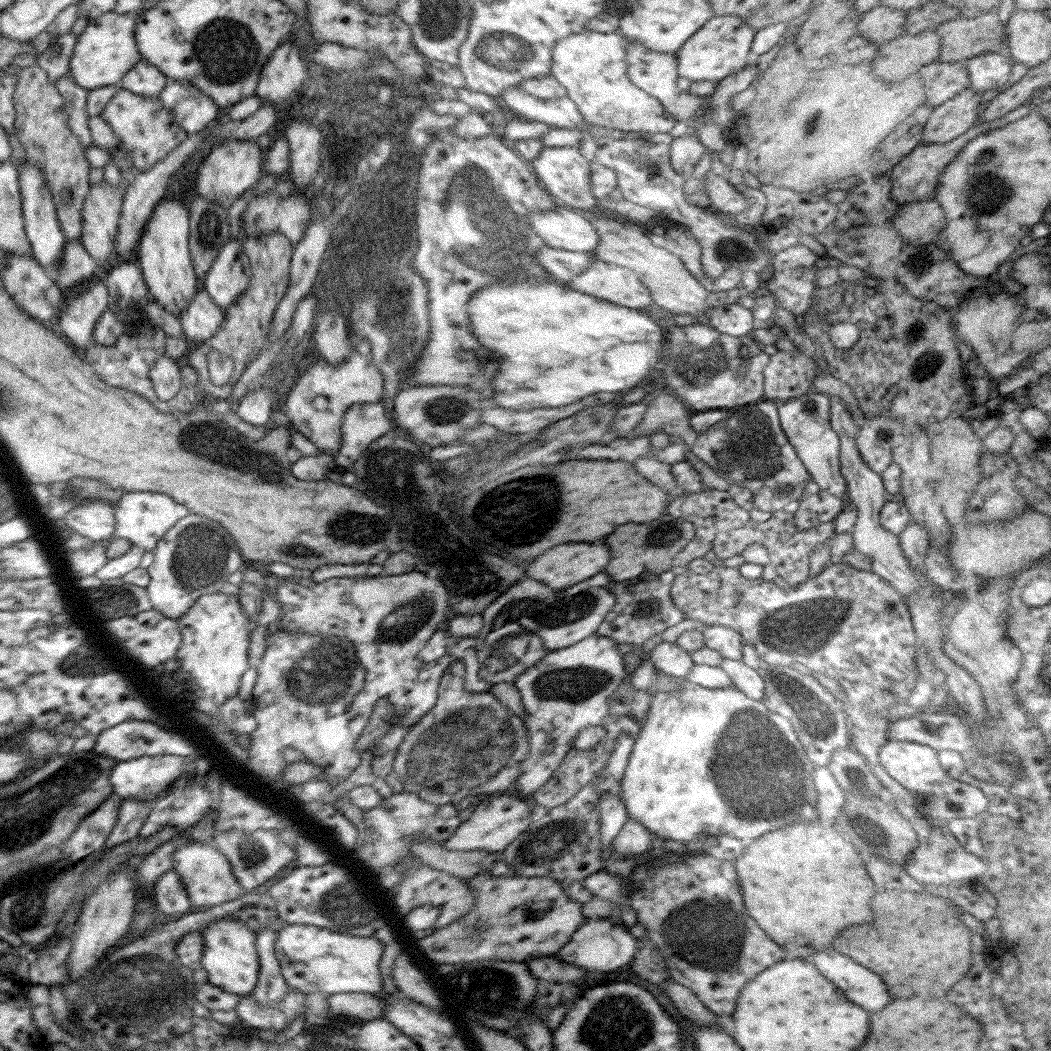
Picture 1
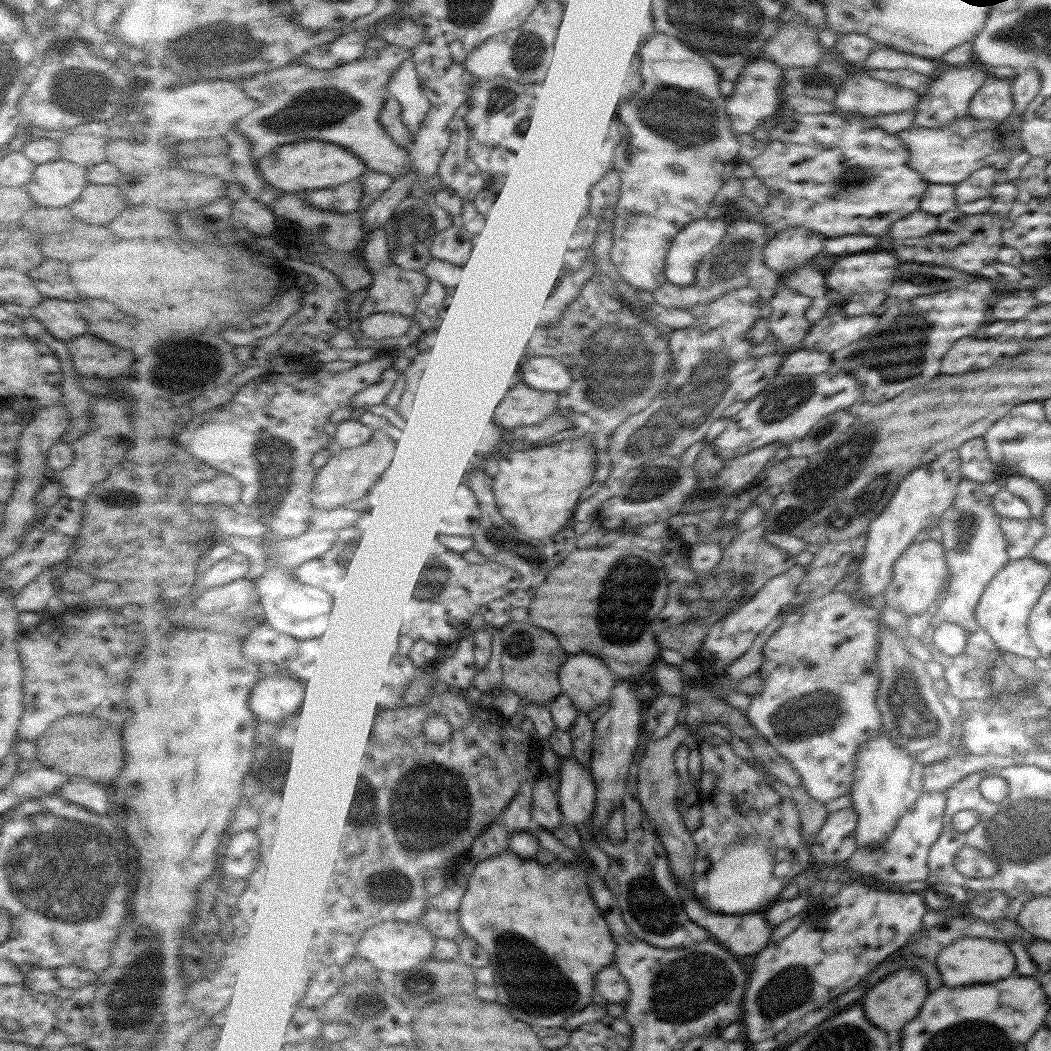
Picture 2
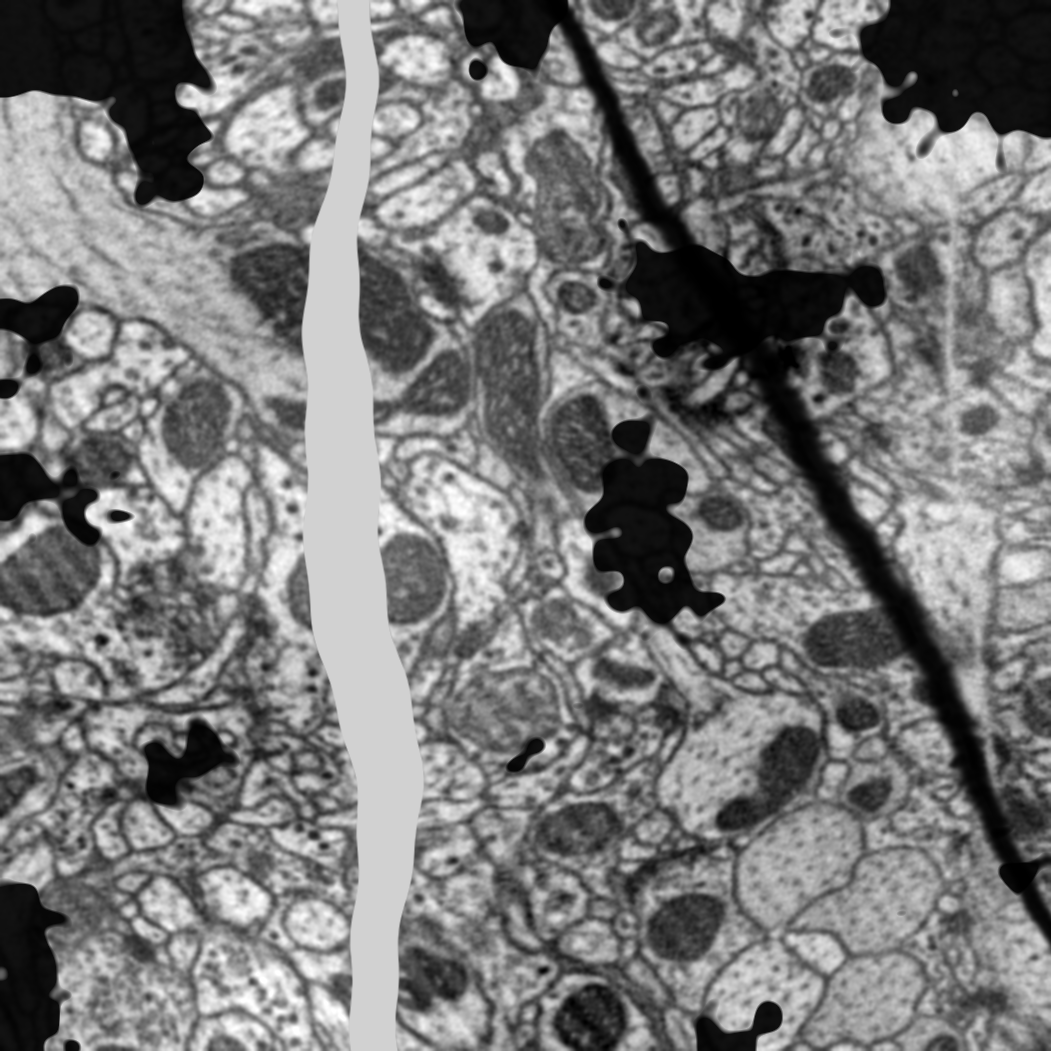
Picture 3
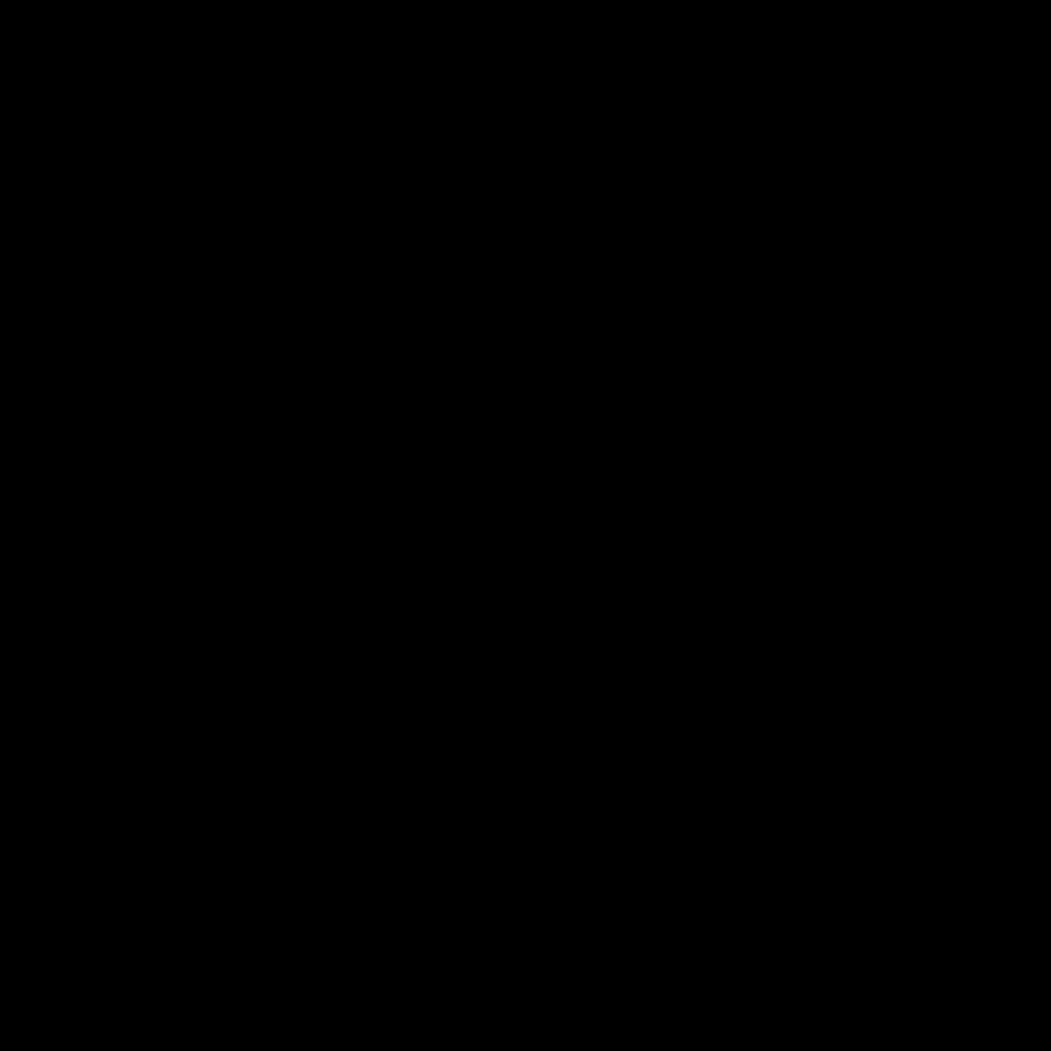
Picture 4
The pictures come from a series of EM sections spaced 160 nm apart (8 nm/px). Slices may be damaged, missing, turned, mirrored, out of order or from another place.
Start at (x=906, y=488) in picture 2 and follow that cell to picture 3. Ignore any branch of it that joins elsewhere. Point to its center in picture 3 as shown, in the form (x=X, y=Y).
(x=394, y=584)

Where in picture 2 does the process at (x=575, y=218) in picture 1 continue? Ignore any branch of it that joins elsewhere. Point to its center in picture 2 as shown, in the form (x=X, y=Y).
(x=548, y=375)

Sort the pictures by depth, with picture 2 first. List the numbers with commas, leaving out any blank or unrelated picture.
2, 3, 1

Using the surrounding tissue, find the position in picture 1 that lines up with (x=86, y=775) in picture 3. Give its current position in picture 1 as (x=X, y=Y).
(x=161, y=829)

